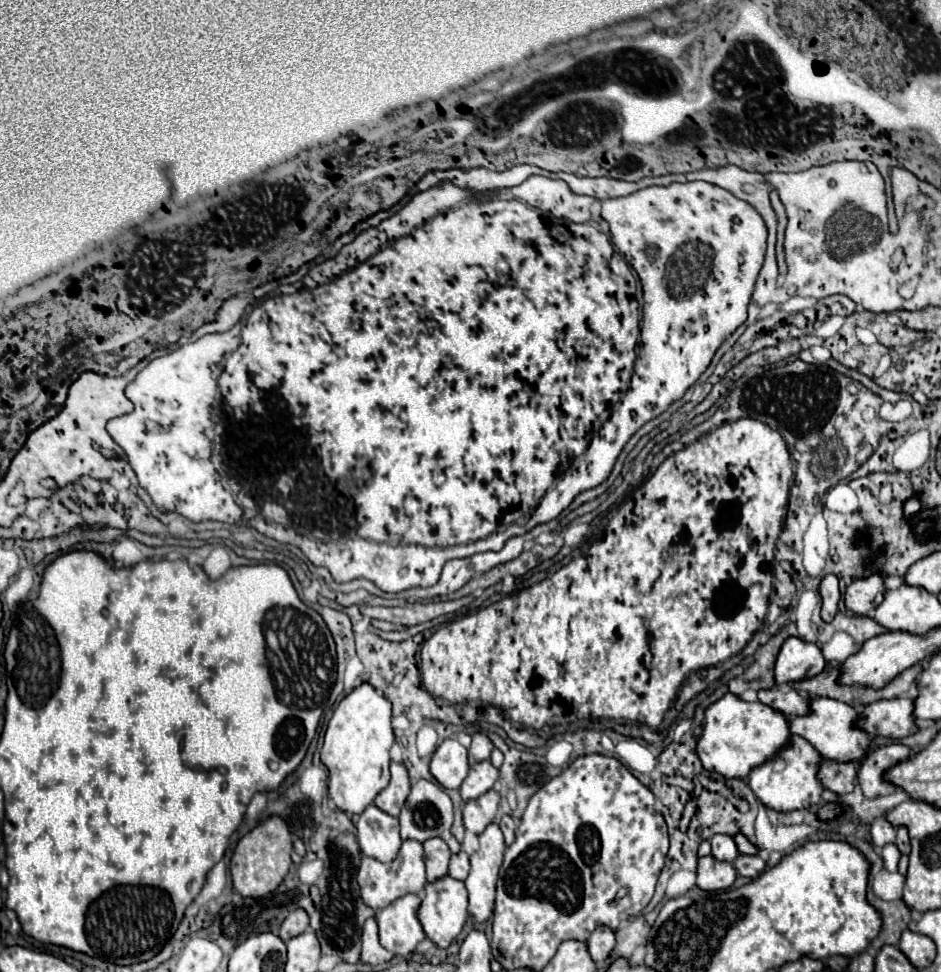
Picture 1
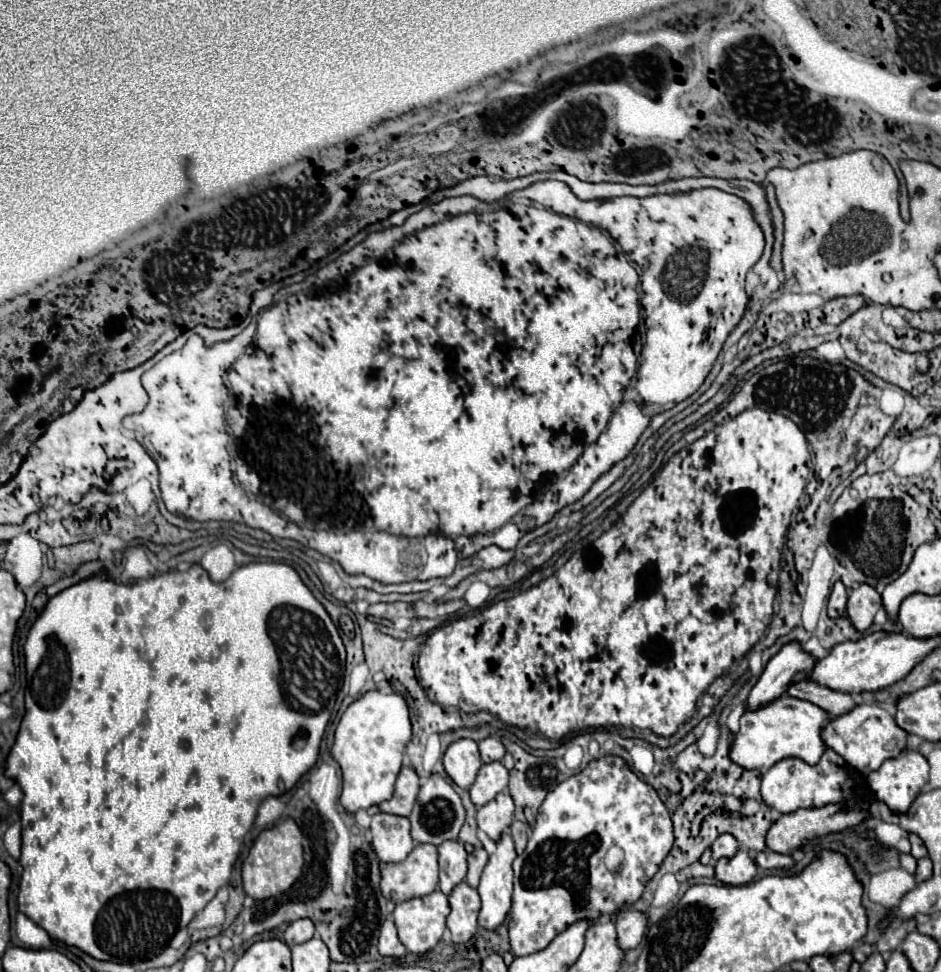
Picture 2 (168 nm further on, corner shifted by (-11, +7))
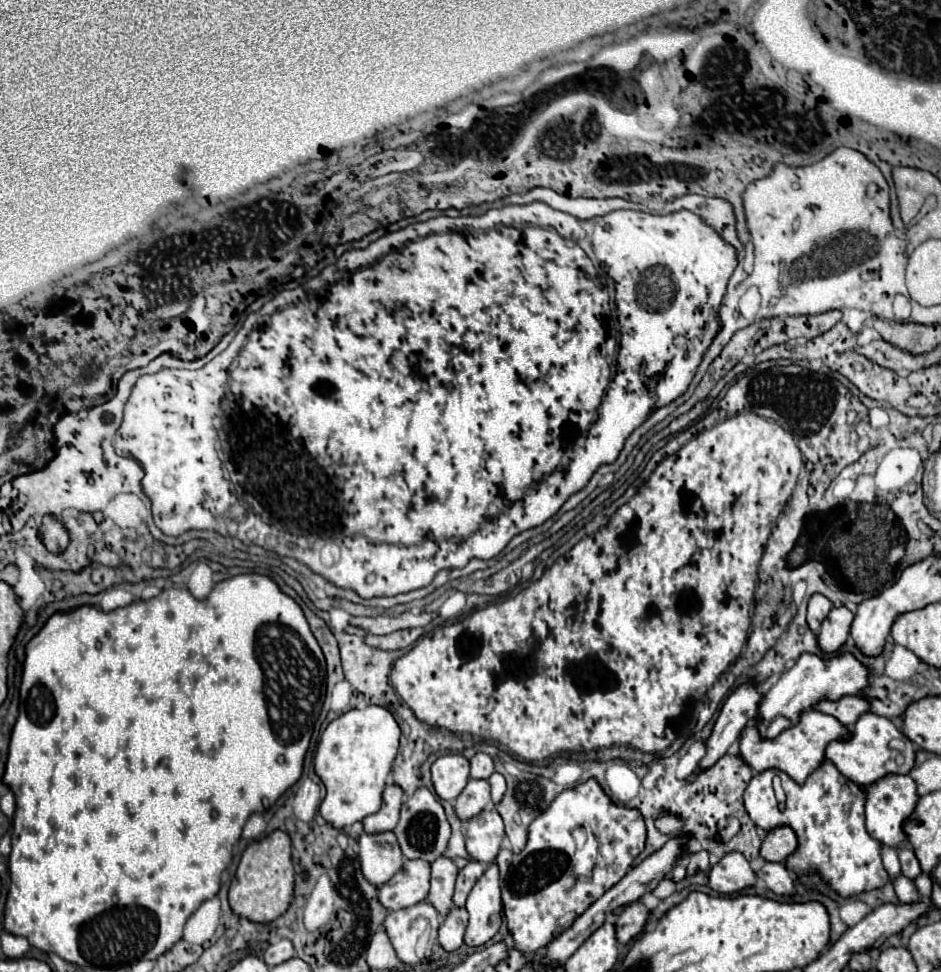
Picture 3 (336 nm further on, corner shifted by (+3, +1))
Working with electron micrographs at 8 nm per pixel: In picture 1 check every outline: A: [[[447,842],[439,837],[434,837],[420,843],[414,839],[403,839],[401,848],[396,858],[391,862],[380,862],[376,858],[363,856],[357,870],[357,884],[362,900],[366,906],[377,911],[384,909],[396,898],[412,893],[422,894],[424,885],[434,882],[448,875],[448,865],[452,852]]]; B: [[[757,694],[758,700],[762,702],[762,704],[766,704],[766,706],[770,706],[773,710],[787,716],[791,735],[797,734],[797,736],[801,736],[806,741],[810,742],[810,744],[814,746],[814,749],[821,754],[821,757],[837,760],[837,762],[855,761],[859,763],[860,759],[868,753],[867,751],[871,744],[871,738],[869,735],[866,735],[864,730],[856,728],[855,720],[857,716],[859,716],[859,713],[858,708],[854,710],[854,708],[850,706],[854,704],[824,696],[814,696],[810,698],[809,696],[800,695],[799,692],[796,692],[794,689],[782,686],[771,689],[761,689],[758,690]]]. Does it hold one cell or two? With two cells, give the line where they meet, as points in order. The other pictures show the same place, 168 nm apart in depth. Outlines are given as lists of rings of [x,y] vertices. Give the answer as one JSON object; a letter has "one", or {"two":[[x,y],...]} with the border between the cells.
{"A":{"two":[[423,843],[424,868],[428,880]]},"B":{"two":[[810,698],[806,713],[787,718]]}}

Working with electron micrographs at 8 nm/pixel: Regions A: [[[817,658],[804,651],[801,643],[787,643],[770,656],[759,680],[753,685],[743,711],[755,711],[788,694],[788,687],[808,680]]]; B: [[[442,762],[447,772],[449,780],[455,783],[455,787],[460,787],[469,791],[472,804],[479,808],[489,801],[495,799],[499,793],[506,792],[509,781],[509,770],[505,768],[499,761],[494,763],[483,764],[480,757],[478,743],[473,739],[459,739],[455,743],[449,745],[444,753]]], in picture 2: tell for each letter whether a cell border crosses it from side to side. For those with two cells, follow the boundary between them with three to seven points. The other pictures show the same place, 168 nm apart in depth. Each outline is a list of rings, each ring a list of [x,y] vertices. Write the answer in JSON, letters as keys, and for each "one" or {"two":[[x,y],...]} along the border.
{"A":"one","B":{"two":[[483,764],[478,769],[469,789]]}}

